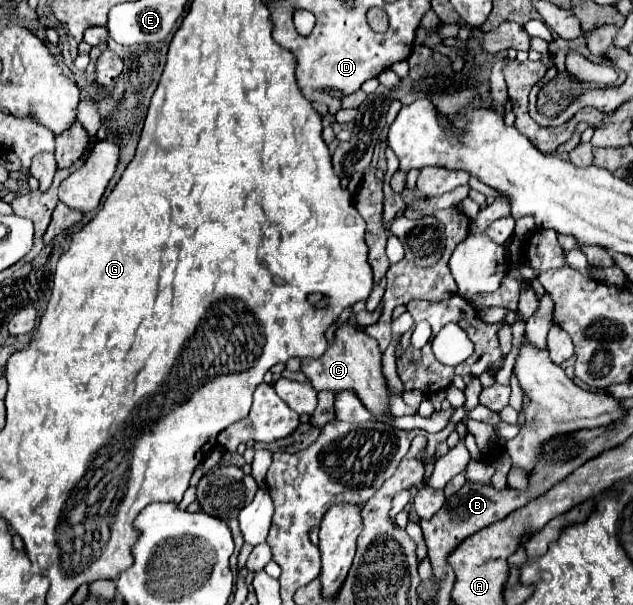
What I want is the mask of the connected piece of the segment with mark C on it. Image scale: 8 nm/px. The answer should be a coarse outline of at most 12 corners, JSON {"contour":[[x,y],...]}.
{"contour":[[340,325],[322,357],[302,361],[316,391],[354,391],[392,417],[382,351]]}

